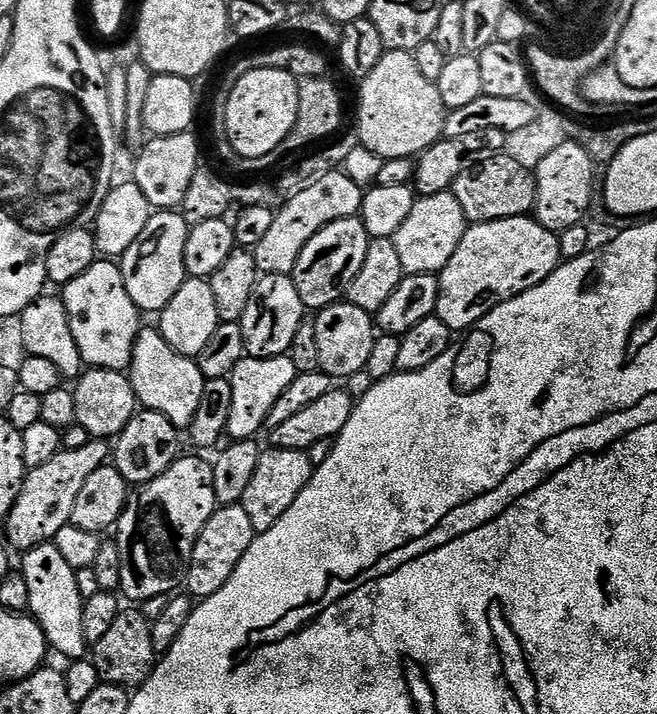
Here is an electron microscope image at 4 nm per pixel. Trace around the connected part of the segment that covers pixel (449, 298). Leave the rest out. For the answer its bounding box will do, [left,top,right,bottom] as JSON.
[435,215,562,334]

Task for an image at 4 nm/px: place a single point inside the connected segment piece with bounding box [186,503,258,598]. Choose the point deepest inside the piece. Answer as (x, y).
(224, 540)

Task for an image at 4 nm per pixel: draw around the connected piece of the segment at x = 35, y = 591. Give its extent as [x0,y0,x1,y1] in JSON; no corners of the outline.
[22,542,90,662]

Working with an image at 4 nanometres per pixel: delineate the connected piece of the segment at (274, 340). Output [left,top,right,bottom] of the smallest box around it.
[240,275,306,358]

